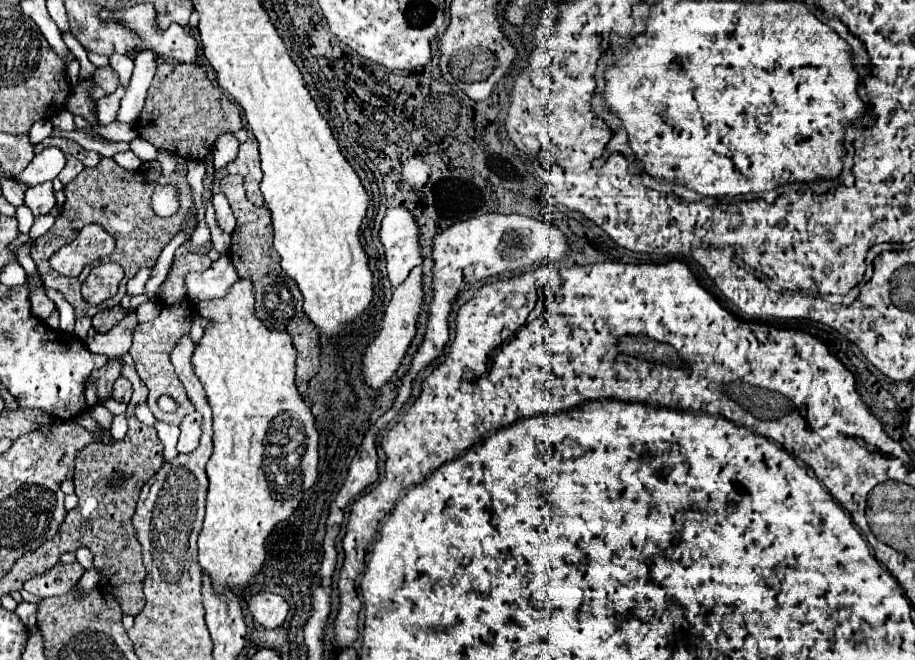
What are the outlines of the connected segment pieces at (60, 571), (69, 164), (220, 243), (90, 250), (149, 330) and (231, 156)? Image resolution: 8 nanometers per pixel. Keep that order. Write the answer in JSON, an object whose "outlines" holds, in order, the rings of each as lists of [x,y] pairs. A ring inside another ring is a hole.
{"outlines":[[[[59,562],[51,570],[31,578],[29,582],[25,582],[25,590],[31,592],[31,594],[37,594],[41,598],[63,596],[79,582],[83,572],[85,572],[85,568],[77,562],[73,562],[73,564],[61,564]]],[[[67,156],[67,162],[65,162],[65,168],[59,172],[59,180],[63,182],[63,184],[67,184],[67,182],[71,182],[81,170],[83,170],[85,166],[77,160],[77,158],[73,158],[73,156]]],[[[211,199],[206,208],[205,220],[211,231],[211,241],[213,243],[213,247],[220,254],[226,253],[231,245],[231,235],[224,233],[217,225],[215,220],[215,210]]],[[[87,224],[79,236],[55,252],[49,262],[63,276],[79,276],[87,264],[109,256],[113,248],[115,242],[111,234],[107,234],[99,224]]],[[[185,300],[185,304],[181,304],[181,306],[165,306],[165,308],[161,310],[161,314],[159,314],[155,320],[151,320],[151,322],[147,322],[147,324],[139,324],[139,326],[135,328],[135,332],[133,332],[133,344],[131,344],[131,348],[129,348],[129,354],[131,354],[131,358],[133,358],[133,362],[135,362],[135,370],[137,370],[139,378],[143,380],[143,384],[145,384],[147,390],[149,390],[147,404],[149,404],[153,416],[155,416],[157,420],[163,420],[163,422],[169,422],[169,424],[179,424],[185,414],[191,414],[191,412],[195,410],[193,404],[191,404],[189,398],[187,398],[185,390],[183,390],[183,384],[181,384],[179,378],[175,376],[173,366],[171,366],[171,362],[169,362],[169,354],[171,354],[173,346],[177,344],[177,340],[179,340],[183,334],[189,334],[189,326],[191,326],[191,304],[189,304],[189,300]],[[163,394],[171,396],[171,398],[179,404],[179,408],[177,408],[175,414],[167,414],[167,412],[161,412],[161,410],[159,410],[157,400],[159,400],[159,396],[163,396]]],[[[223,134],[217,138],[217,142],[213,144],[213,156],[215,156],[215,168],[223,168],[225,164],[233,162],[239,150],[239,142],[233,134]]]]}

